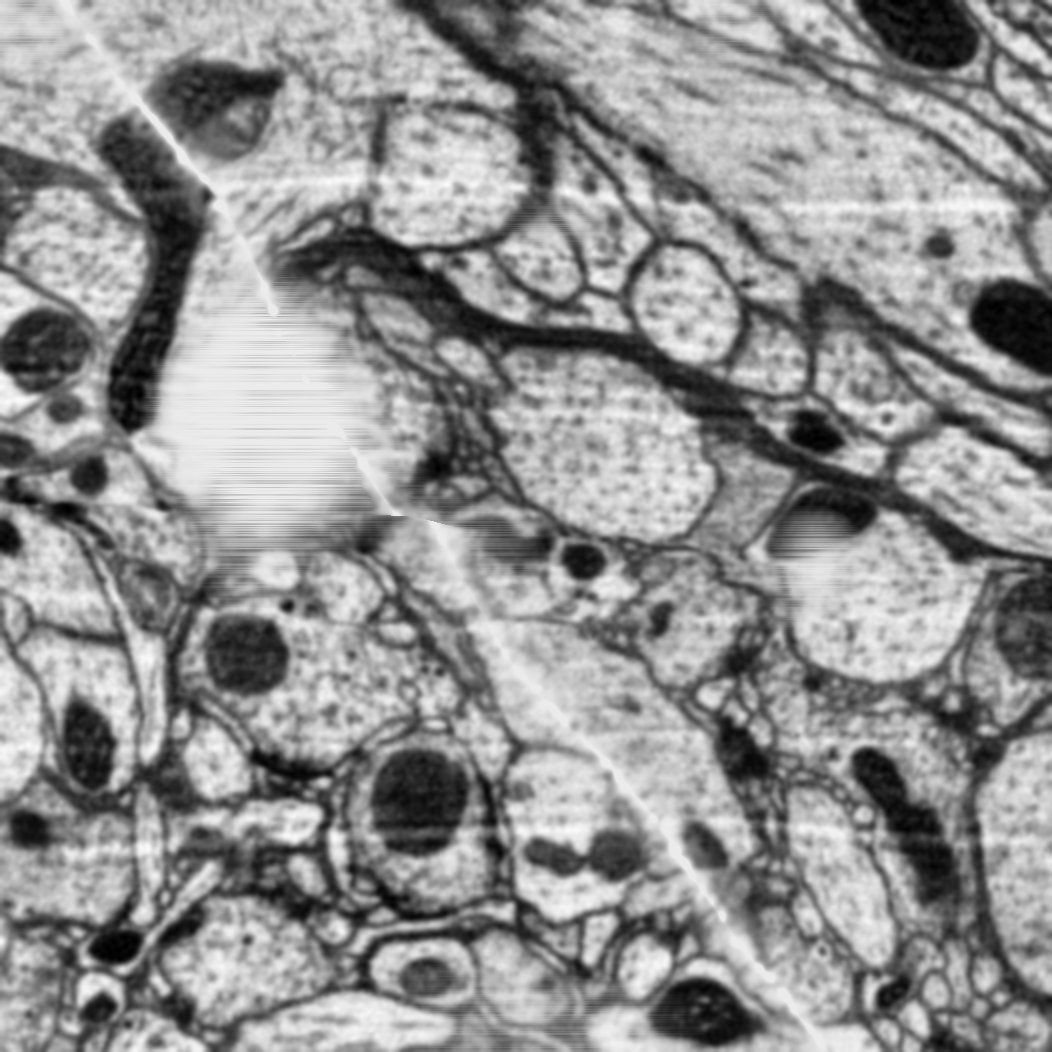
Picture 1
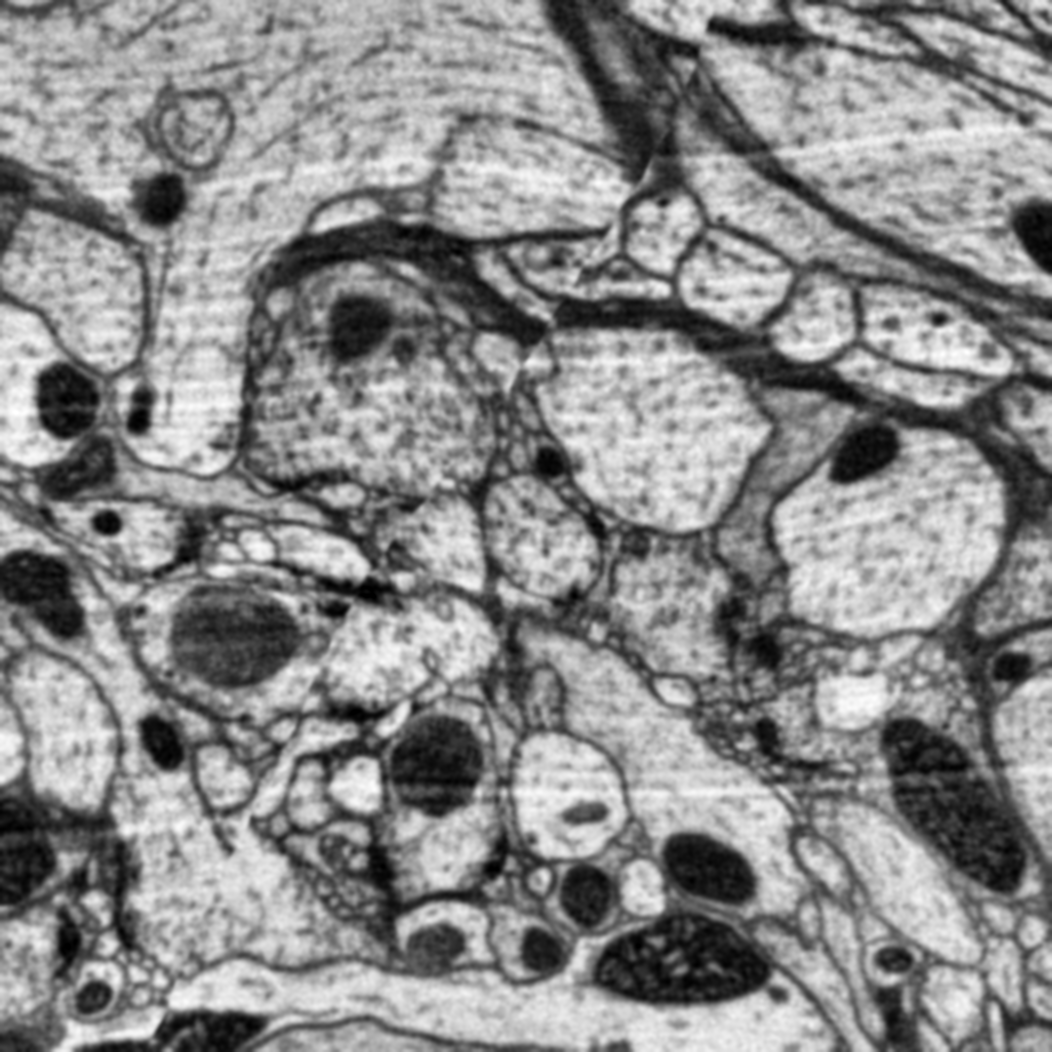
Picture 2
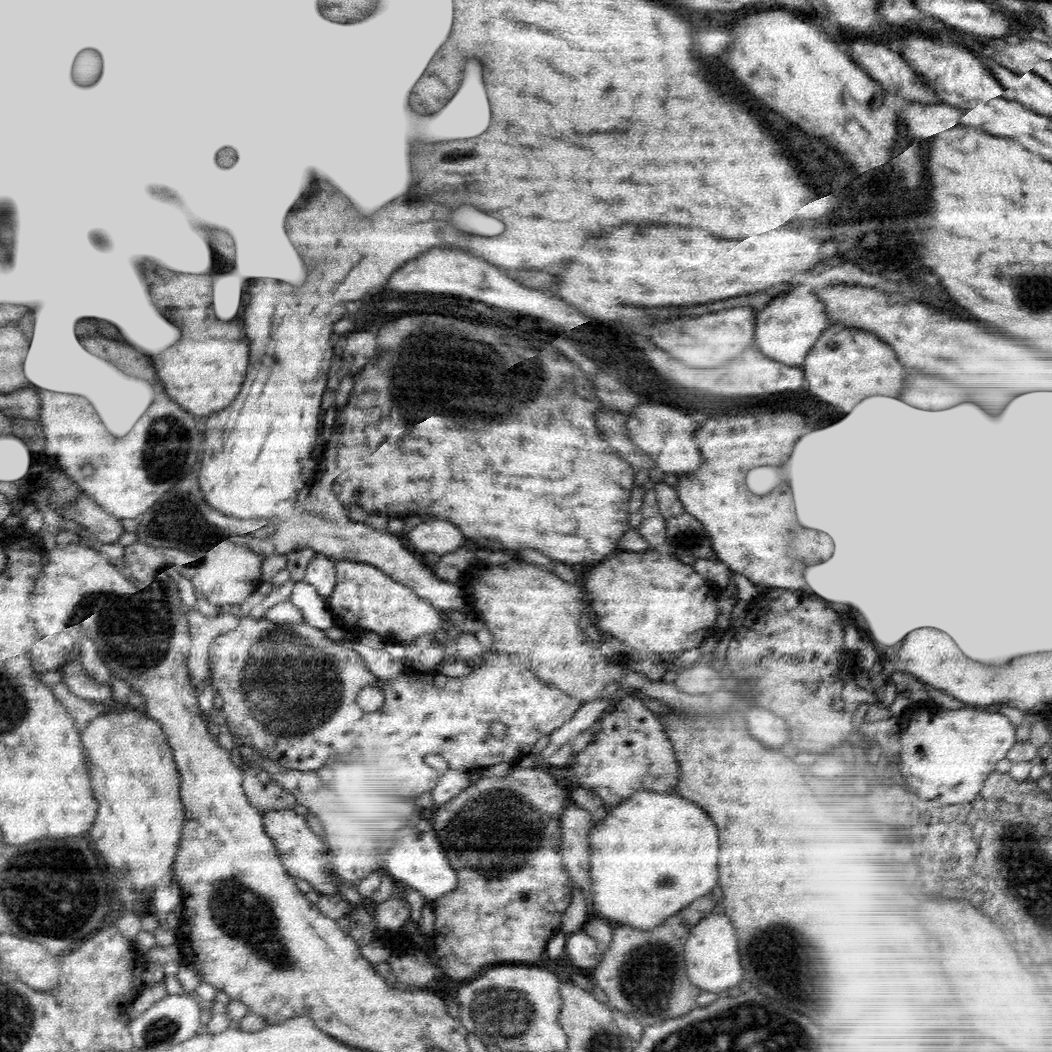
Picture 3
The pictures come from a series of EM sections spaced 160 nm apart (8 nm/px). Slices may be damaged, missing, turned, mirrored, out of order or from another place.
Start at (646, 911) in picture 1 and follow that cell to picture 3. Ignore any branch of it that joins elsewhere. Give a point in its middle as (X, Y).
(643, 971)

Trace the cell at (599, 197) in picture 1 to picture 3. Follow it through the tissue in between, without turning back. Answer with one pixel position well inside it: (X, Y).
(788, 330)

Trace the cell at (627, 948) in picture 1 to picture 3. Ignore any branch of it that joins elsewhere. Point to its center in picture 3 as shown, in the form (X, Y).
(711, 956)

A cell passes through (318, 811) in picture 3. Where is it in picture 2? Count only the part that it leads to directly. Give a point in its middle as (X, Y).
(308, 806)

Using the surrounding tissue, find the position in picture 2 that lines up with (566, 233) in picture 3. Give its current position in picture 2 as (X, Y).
(471, 147)

